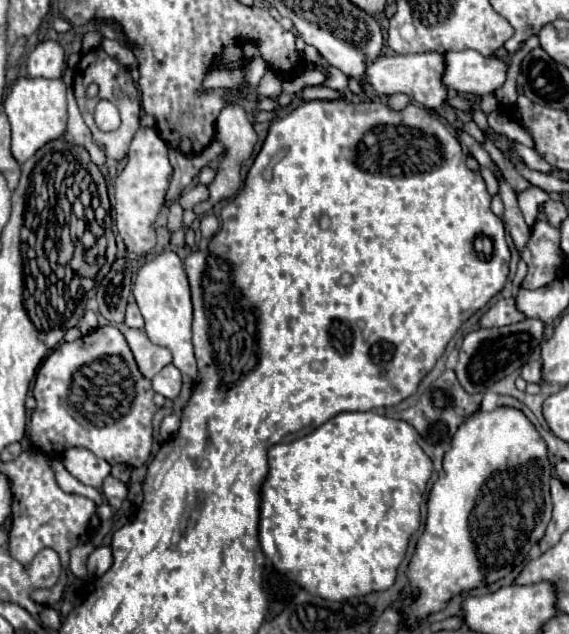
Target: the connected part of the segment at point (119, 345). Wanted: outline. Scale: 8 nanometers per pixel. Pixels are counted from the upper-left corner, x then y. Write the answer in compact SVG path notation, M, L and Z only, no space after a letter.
M104 325L96 331L56 347L34 383L36 409L32 411L32 443L52 457L60 457L70 447L86 447L110 465L124 463L142 467L150 457L152 417L156 405L148 379L138 371L134 355L116 325Z

